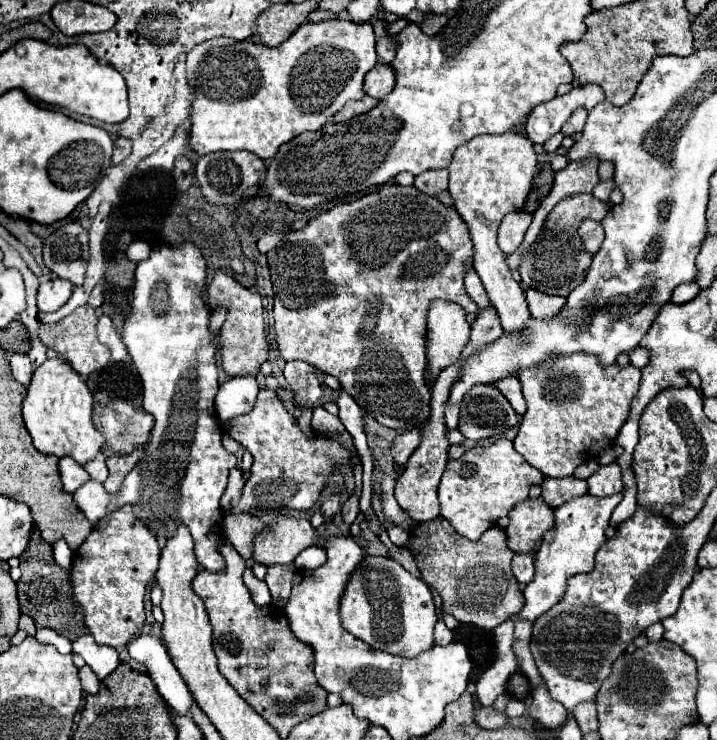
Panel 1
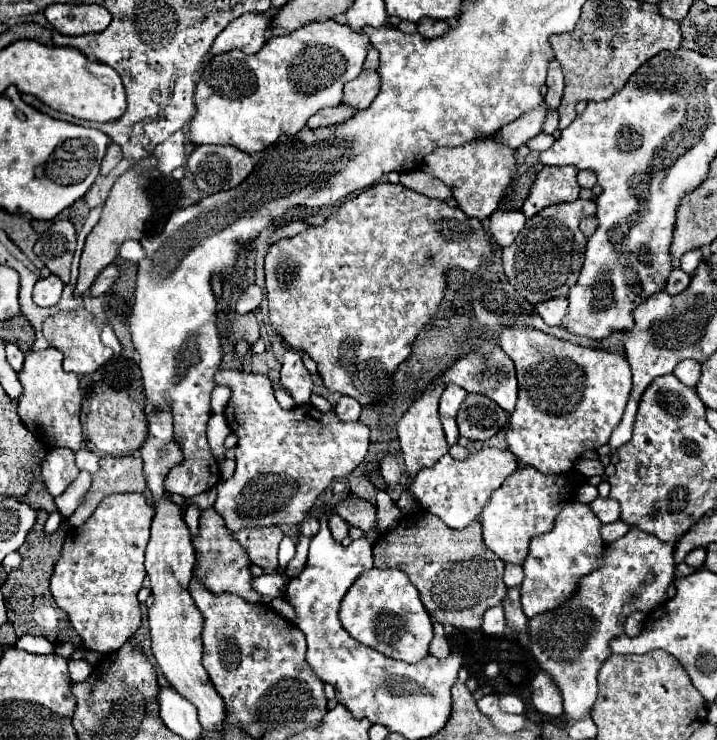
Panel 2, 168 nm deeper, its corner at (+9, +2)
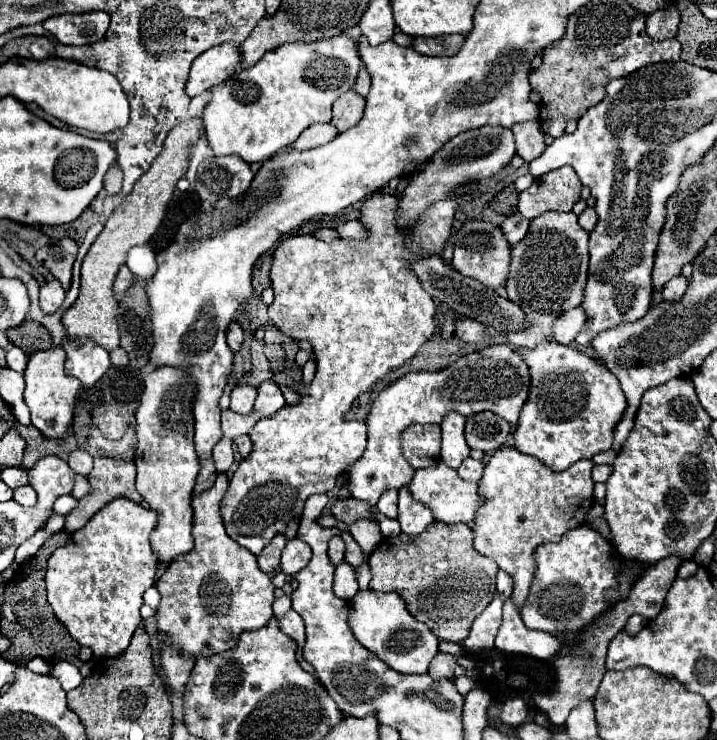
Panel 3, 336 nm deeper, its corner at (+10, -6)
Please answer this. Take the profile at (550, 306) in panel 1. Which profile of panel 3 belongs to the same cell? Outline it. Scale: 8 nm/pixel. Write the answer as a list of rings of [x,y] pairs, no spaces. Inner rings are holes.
[[[582,308],[566,310],[564,316],[558,316],[558,320],[554,322],[554,328],[552,328],[554,340],[558,344],[570,344],[570,342],[574,342],[576,334],[584,328],[584,324],[586,324],[586,316],[584,316]]]

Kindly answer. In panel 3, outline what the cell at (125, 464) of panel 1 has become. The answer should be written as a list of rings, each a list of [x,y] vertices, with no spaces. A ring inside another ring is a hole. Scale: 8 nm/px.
[[[96,458],[94,460],[94,470],[92,470],[92,474],[88,476],[88,482],[90,482],[90,494],[88,496],[84,496],[84,498],[80,498],[78,500],[78,506],[66,516],[66,532],[68,534],[74,534],[76,530],[80,530],[80,528],[84,528],[86,526],[86,522],[102,508],[102,506],[106,506],[108,502],[112,502],[114,498],[128,498],[128,500],[132,500],[132,502],[142,502],[142,496],[136,492],[136,488],[134,488],[134,480],[136,480],[136,466],[134,466],[134,462],[126,462],[126,460],[116,460],[116,458]]]

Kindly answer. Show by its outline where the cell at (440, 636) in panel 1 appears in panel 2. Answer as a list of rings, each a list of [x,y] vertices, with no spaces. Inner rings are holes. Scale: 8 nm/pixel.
[[[435,636],[431,640],[431,648],[429,648],[431,656],[435,656],[439,660],[445,660],[449,656],[449,652],[451,652],[451,646],[449,646],[449,642],[447,642],[445,636]]]

